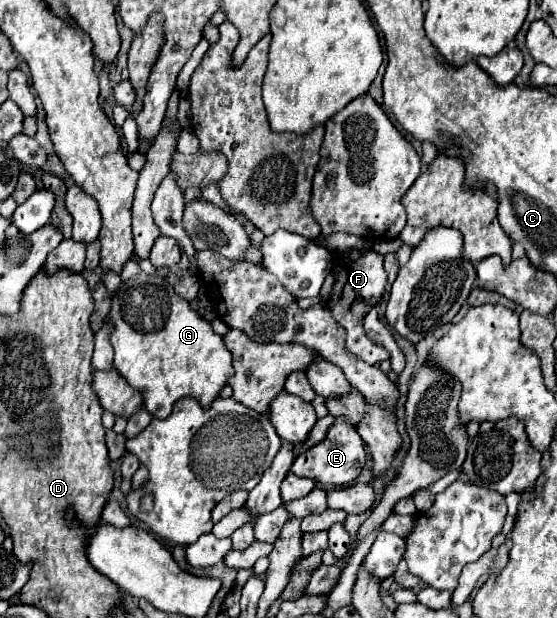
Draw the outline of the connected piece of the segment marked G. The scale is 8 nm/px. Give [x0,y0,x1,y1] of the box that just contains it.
[104,273,232,419]

